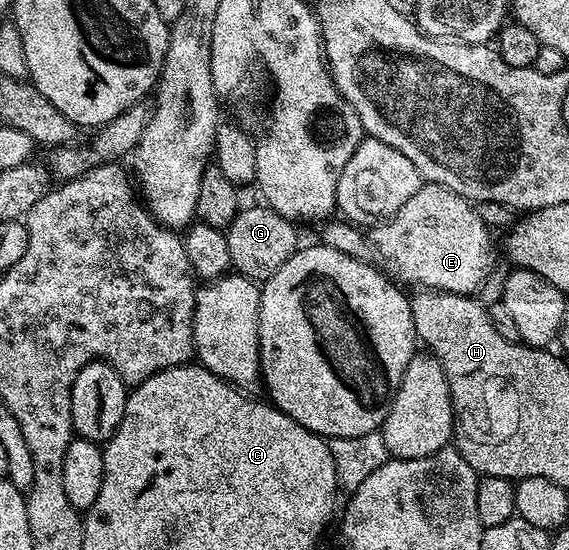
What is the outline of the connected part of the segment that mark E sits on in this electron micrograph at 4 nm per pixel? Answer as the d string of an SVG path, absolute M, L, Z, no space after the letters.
M423 183L422 187L386 220L380 220L368 232L368 244L399 281L418 284L419 289L451 292L457 296L477 293L482 279L490 272L490 235L492 229L480 220L475 205L442 184Z

